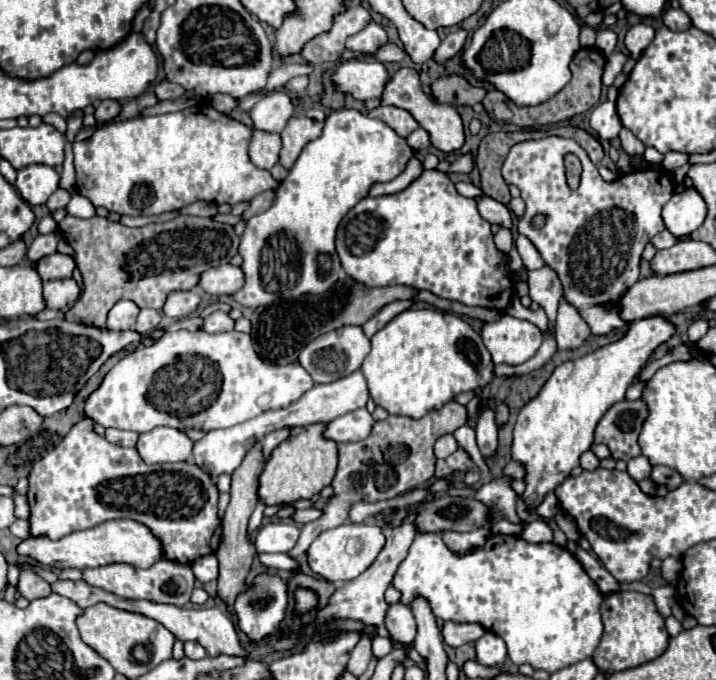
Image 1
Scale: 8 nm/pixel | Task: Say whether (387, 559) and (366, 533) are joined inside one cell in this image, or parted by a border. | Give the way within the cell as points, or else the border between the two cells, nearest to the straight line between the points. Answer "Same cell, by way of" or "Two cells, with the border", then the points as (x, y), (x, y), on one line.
Two cells, with the border (337, 584), (354, 580), (354, 578), (363, 574), (374, 563), (374, 560), (376, 560), (378, 554), (380, 554), (385, 546), (385, 532)

